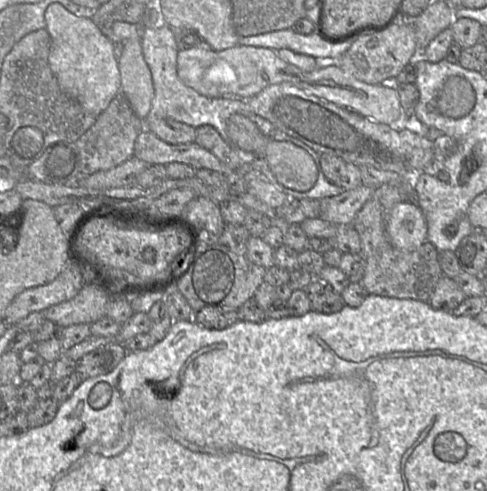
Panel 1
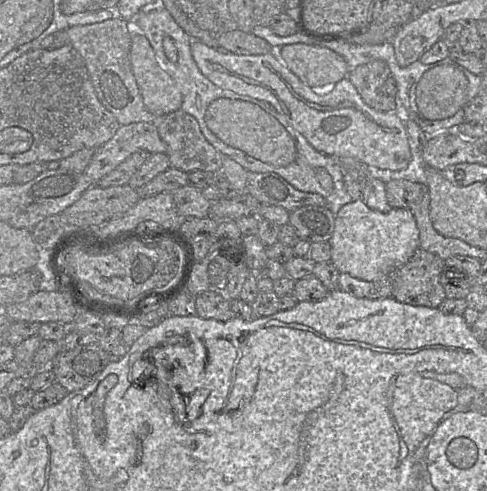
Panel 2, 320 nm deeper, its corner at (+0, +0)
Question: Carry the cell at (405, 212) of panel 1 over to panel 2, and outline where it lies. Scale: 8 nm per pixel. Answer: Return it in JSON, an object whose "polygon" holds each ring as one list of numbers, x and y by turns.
{"polygon":[[362,200,342,206,335,215,330,261,340,273,372,282,388,278,390,273,405,264,419,248,419,230,413,214,405,208,387,212,372,210]]}

